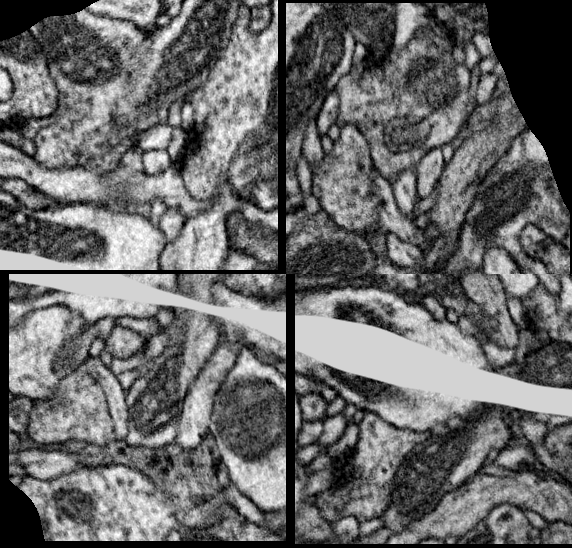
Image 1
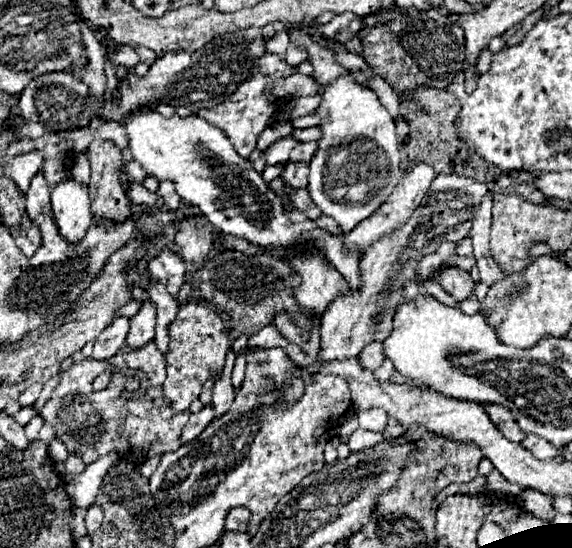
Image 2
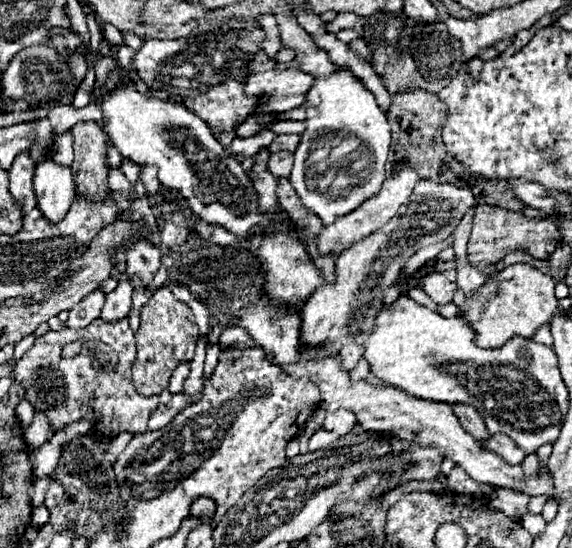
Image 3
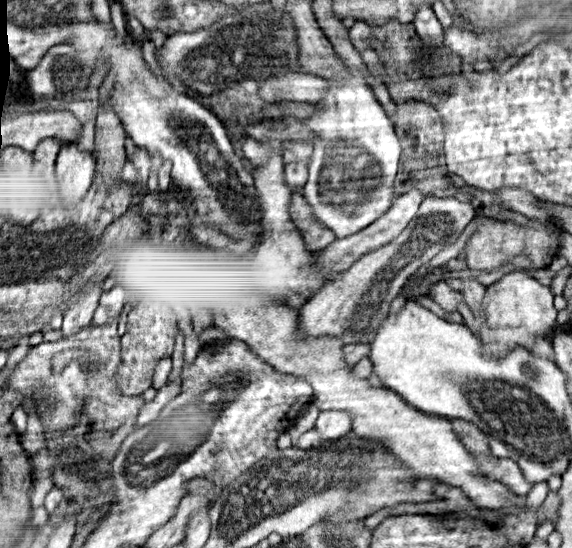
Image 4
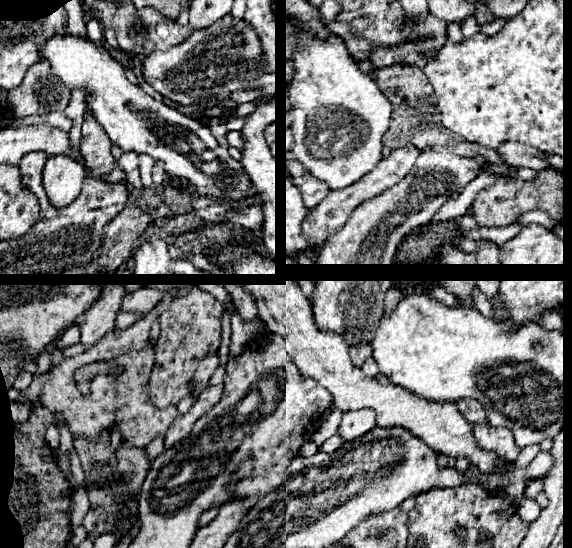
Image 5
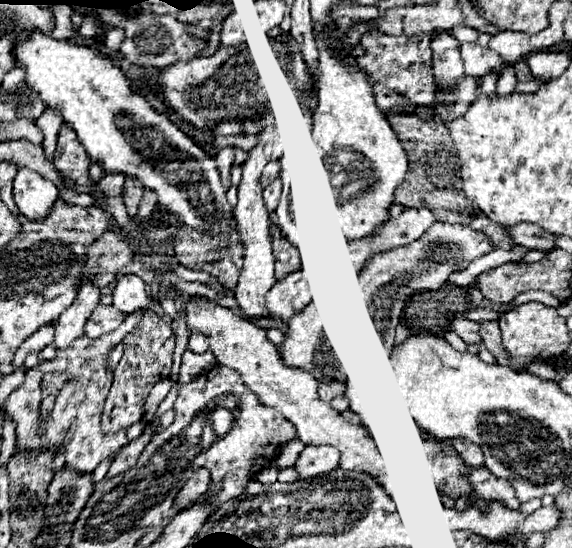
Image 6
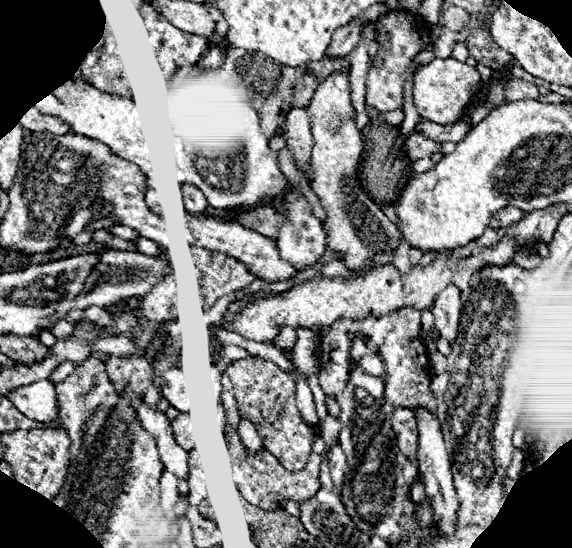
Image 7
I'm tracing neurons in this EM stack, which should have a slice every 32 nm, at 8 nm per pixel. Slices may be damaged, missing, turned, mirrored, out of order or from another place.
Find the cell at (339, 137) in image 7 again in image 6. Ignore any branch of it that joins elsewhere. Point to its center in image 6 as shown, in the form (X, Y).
(321, 341)

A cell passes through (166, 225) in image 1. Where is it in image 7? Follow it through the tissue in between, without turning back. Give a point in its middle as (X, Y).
(402, 260)

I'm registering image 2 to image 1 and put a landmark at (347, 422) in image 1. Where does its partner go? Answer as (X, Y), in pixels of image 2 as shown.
(266, 154)

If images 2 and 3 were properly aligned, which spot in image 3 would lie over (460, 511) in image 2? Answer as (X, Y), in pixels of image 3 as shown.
(417, 511)

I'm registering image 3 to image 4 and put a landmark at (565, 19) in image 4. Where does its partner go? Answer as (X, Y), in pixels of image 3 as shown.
(568, 0)

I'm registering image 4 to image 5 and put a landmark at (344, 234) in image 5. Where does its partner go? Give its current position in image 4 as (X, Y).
(350, 275)

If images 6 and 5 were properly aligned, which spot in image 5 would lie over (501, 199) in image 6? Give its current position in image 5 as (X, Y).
(479, 122)

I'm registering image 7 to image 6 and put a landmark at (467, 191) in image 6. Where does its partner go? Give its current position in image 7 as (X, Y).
(289, 64)

